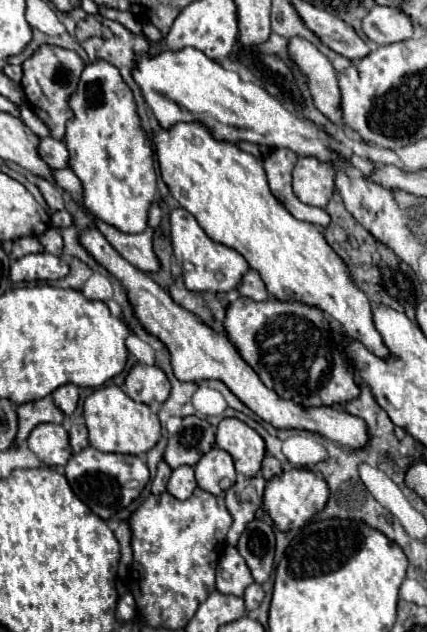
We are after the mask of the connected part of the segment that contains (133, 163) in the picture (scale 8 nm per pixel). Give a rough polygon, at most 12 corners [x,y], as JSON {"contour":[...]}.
{"contour":[[88,63],[68,167],[84,209],[142,233],[156,197],[132,91]]}

